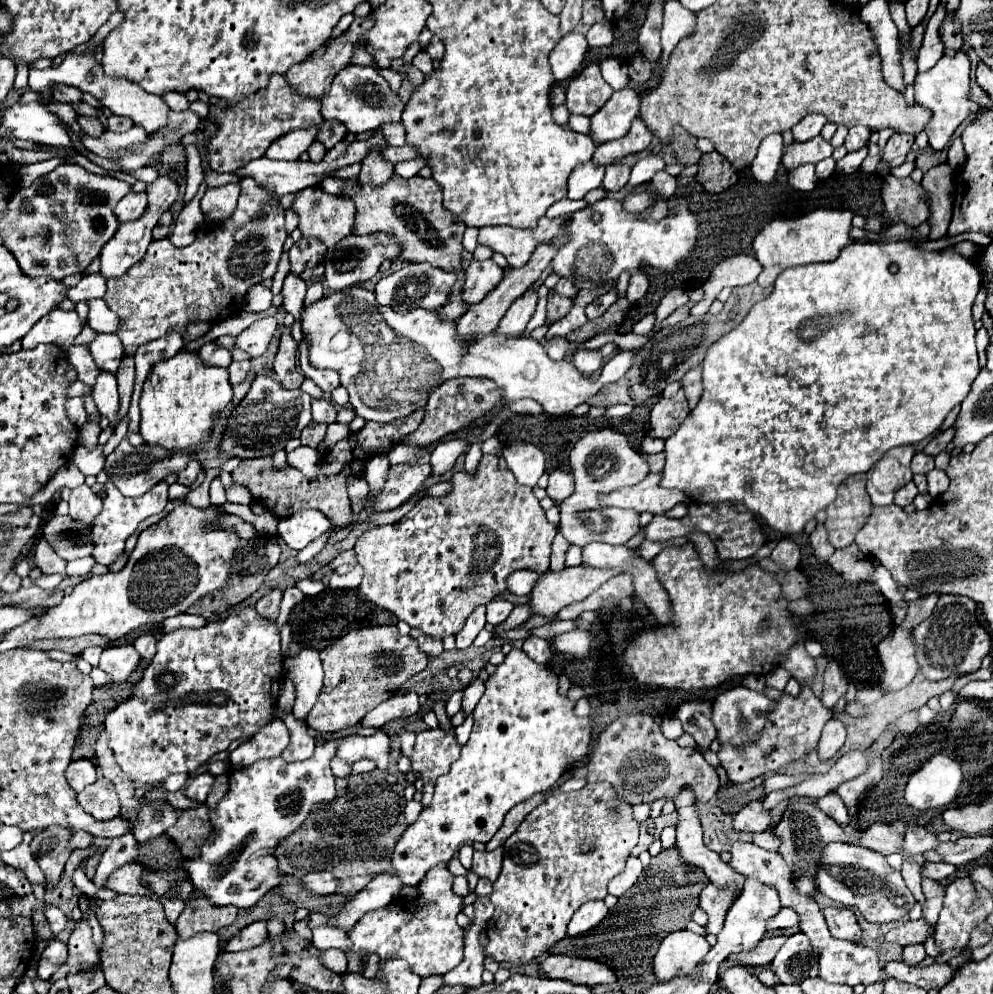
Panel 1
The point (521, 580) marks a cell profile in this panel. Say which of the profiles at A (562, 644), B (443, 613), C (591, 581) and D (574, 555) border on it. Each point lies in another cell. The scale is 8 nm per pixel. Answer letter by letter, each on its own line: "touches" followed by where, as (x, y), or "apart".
A: apart
B: touches (518, 570)
C: touches (534, 584)
D: apart

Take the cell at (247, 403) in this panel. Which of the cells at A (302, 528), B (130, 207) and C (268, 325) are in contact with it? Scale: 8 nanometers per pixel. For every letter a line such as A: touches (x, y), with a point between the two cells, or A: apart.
A: apart
B: apart
C: apart

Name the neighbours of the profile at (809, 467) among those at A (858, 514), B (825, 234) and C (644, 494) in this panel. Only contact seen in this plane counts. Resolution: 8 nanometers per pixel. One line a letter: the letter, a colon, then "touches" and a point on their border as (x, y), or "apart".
A: touches (840, 484)
B: touches (811, 263)
C: touches (674, 488)

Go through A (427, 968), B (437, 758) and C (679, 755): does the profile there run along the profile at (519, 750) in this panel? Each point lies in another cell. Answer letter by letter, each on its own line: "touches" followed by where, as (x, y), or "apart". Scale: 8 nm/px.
A: touches (373, 909)
B: touches (450, 766)
C: touches (589, 751)

